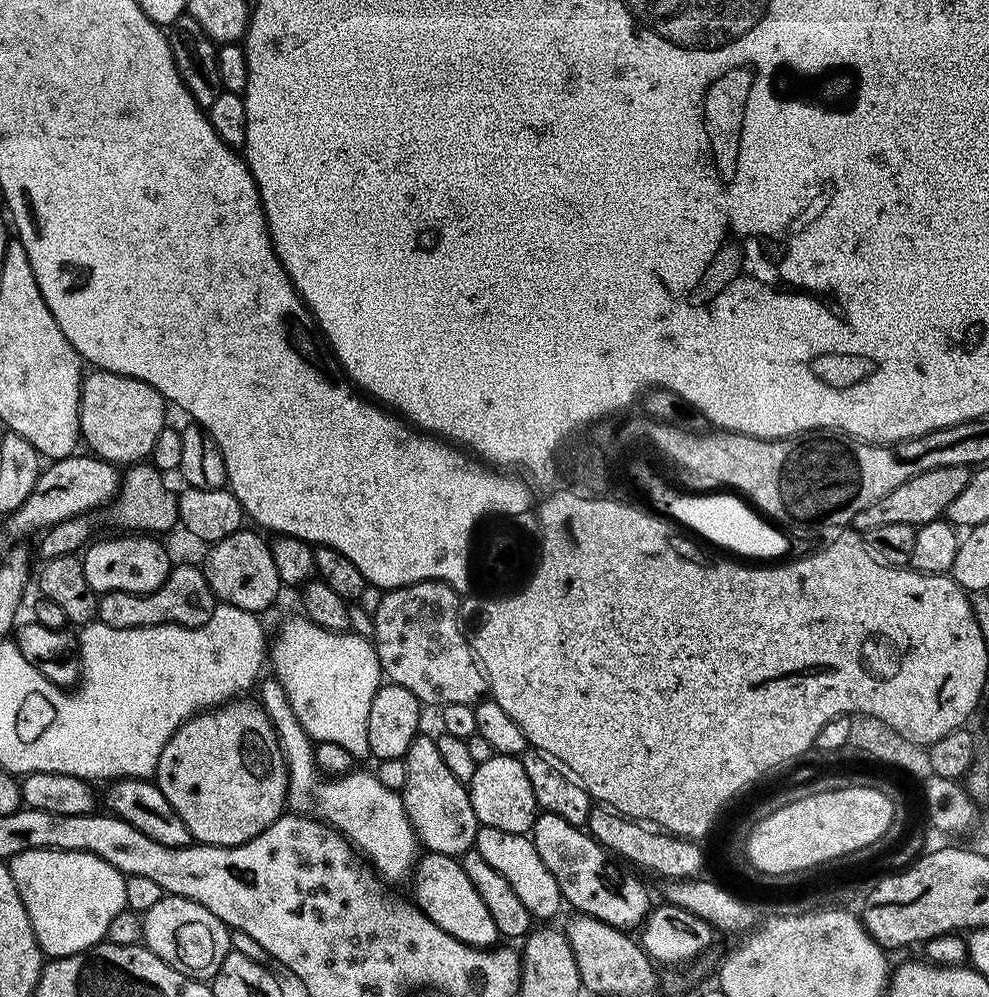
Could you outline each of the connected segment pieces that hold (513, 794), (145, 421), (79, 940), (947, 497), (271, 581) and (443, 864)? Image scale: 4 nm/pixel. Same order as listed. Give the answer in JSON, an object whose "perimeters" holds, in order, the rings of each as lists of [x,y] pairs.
{"perimeters":[[[[495,754],[488,761],[476,765],[474,778],[466,787],[470,806],[474,806],[474,814],[483,827],[521,834],[531,833],[538,809],[534,789],[530,786],[530,778],[526,778],[526,770],[522,770],[520,759]]],[[[92,370],[83,377],[80,386],[80,434],[83,443],[89,444],[91,451],[102,460],[117,466],[131,466],[137,462],[144,462],[151,457],[154,450],[154,438],[162,434],[166,427],[164,420],[164,395],[154,386],[142,382],[138,378],[130,378],[113,372]]],[[[26,850],[11,857],[7,866],[45,957],[73,956],[101,943],[114,914],[125,911],[124,873],[89,852]]],[[[942,466],[938,470],[926,470],[926,474],[918,474],[918,478],[910,478],[910,482],[902,482],[902,486],[886,494],[886,498],[878,498],[878,502],[874,502],[866,510],[858,510],[851,527],[863,534],[869,532],[873,526],[891,526],[893,522],[906,522],[919,526],[941,519],[947,513],[950,502],[954,502],[954,498],[962,494],[969,475],[967,467]]],[[[241,530],[215,541],[202,563],[206,582],[220,604],[229,604],[243,612],[264,614],[280,596],[282,585],[274,567],[271,543],[259,531]]],[[[437,852],[421,855],[415,865],[411,884],[416,891],[416,907],[426,914],[426,918],[430,918],[430,922],[446,930],[446,934],[475,948],[491,948],[501,939],[498,926],[494,926],[494,918],[490,918],[490,910],[486,910],[478,890],[474,890],[474,882],[466,878],[466,870],[462,870],[457,857],[443,856]]]]}

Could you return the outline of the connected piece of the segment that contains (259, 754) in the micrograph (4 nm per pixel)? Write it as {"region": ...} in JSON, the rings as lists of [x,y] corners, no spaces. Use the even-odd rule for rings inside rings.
{"region":[[[233,698],[228,703],[221,704],[219,708],[210,708],[197,712],[166,742],[166,746],[158,758],[154,782],[162,790],[166,802],[170,802],[170,806],[174,806],[178,818],[182,818],[182,822],[186,822],[193,841],[202,844],[217,844],[219,848],[233,848],[236,844],[245,844],[246,841],[252,840],[258,834],[262,834],[262,830],[269,828],[285,811],[288,804],[288,763],[284,761],[284,747],[280,744],[276,727],[266,714],[263,704],[255,699],[252,699],[253,701],[248,699],[252,698]]]}

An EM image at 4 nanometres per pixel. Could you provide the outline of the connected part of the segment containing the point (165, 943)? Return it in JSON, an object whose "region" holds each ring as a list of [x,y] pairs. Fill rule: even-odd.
{"region":[[[165,894],[158,906],[150,906],[150,910],[143,913],[143,918],[143,943],[158,958],[162,958],[162,962],[182,974],[191,976],[193,980],[211,981],[212,977],[218,974],[218,966],[222,966],[232,947],[228,925],[210,914],[206,906],[181,896]]]}

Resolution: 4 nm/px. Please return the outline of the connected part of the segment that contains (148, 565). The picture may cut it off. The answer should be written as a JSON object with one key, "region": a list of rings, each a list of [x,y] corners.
{"region":[[[116,534],[113,540],[89,543],[83,549],[82,559],[86,570],[86,582],[98,594],[105,592],[153,592],[166,582],[172,573],[174,560],[159,544],[159,539],[148,534]]]}

